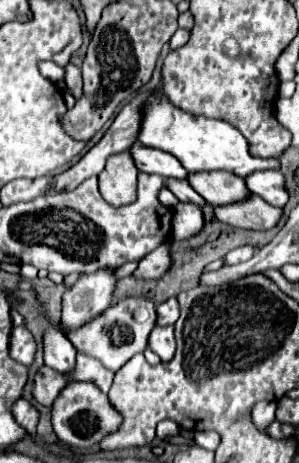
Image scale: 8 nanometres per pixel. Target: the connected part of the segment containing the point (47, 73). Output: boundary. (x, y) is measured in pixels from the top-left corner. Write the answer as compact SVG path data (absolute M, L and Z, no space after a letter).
M42 60L38 68L40 68L40 74L42 74L44 78L52 80L52 82L58 82L58 80L62 80L62 78L64 78L64 68L62 68L62 66L58 66L58 64L54 64L54 62Z

